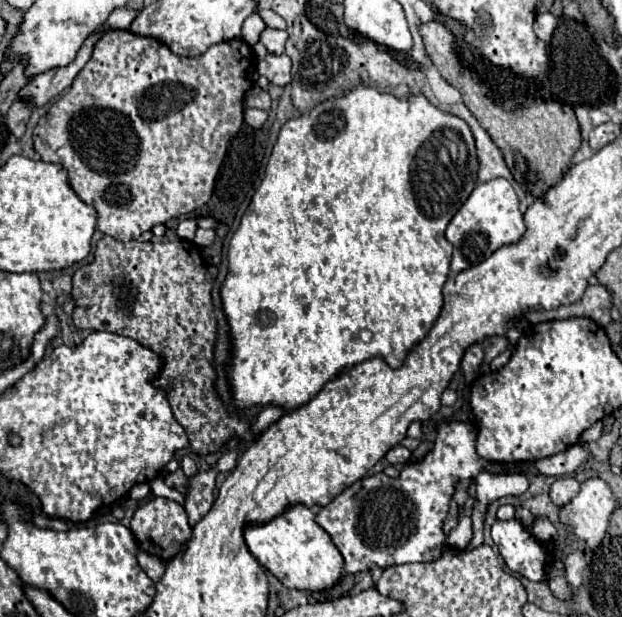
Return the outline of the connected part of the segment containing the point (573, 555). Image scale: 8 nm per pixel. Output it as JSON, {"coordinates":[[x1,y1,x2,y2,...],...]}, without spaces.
{"coordinates":[[571,551,565,559,565,569,567,569,567,581,571,587,581,587,585,585,585,569,589,567,587,559,583,557,581,551]]}

